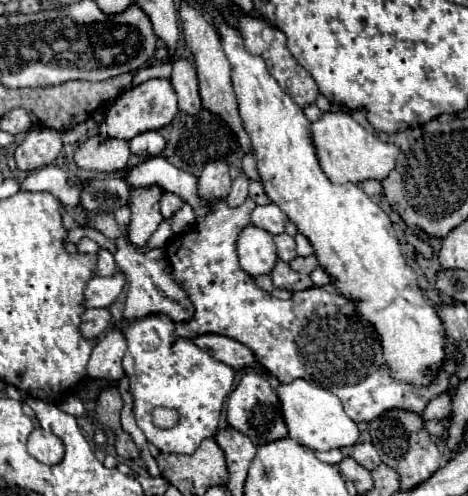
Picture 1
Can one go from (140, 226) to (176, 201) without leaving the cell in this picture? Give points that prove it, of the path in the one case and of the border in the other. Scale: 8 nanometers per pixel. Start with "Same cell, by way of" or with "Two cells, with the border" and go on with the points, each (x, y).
Two cells, with the border (165, 192), (165, 194), (162, 196), (162, 199), (160, 200), (160, 210), (162, 216), (164, 216), (165, 219)

